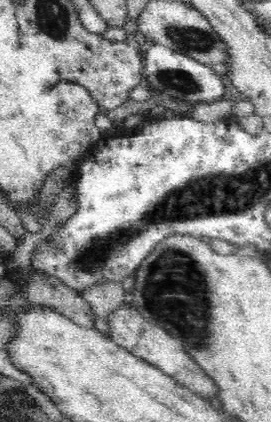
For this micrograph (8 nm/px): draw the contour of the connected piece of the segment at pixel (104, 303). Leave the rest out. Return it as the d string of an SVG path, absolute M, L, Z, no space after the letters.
M101 283L83 294L82 298L90 304L91 311L105 321L110 321L110 317L124 305L123 285L119 283Z

